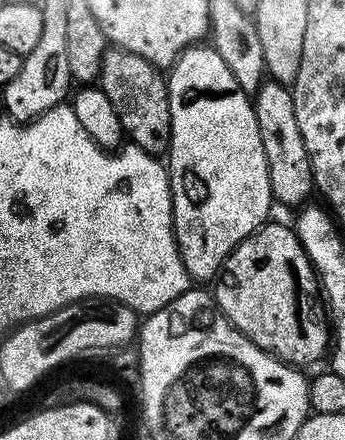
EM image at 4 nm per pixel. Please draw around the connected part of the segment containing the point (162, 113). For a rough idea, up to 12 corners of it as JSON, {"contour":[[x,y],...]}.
{"contour":[[114,46],[97,86],[124,137],[156,158],[171,146],[164,73]]}

